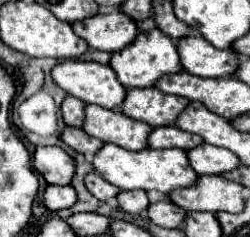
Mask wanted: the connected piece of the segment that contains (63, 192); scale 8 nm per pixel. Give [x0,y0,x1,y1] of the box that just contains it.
[43,185,77,211]

